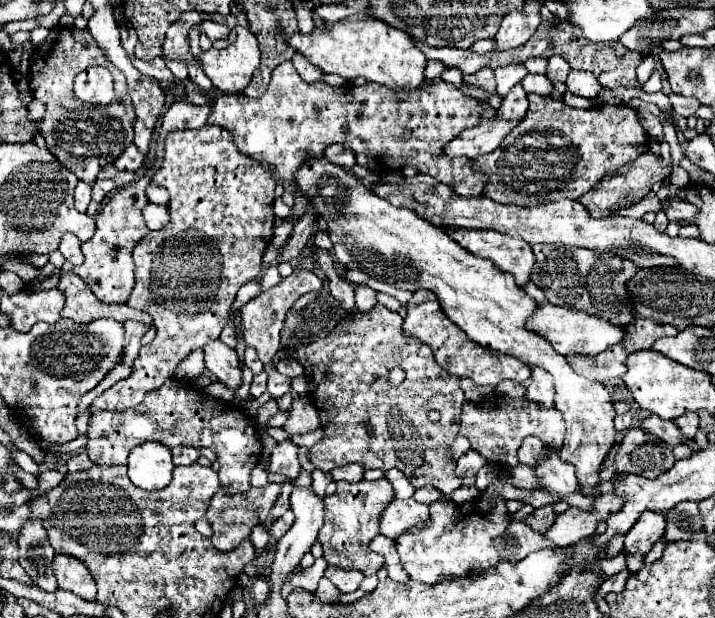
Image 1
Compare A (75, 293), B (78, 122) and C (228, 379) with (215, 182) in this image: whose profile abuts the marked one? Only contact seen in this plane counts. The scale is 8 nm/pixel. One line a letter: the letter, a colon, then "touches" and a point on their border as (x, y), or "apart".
A: touches (142, 311)
B: apart
C: touches (209, 342)

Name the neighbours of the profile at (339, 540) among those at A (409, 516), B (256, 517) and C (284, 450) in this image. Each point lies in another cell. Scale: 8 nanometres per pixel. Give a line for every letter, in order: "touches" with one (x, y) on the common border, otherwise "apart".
A: touches (380, 512)
B: apart
C: apart

